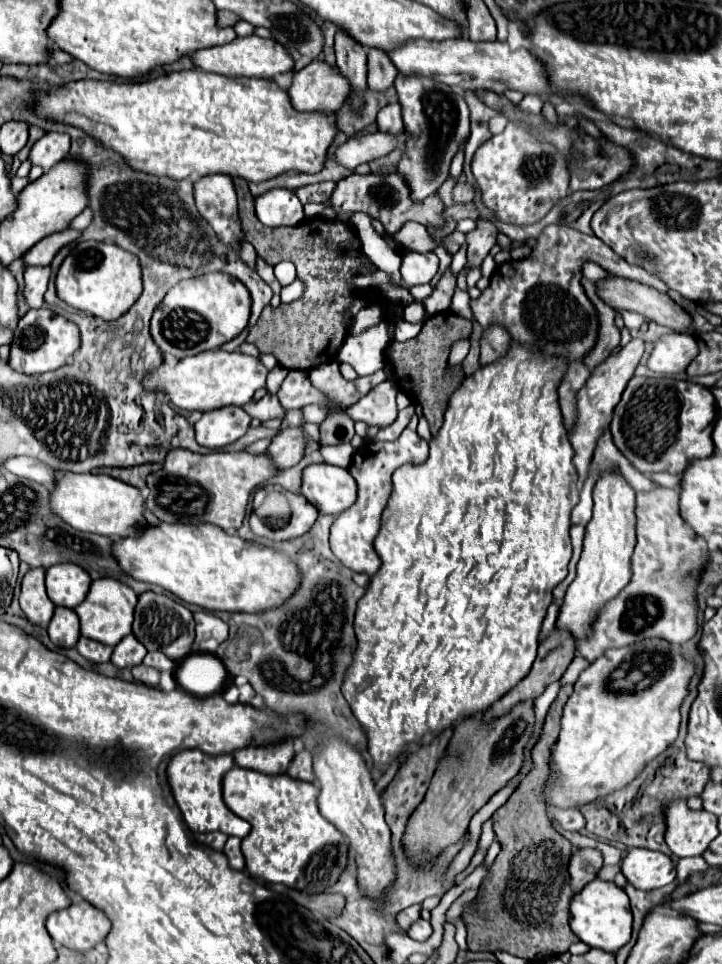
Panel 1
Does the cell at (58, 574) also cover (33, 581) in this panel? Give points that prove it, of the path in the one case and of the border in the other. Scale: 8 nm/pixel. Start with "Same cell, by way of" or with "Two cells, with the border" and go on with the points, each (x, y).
Two cells, with the border (46, 569), (45, 587), (47, 590), (47, 595), (48, 598), (50, 598), (50, 600), (57, 607)

